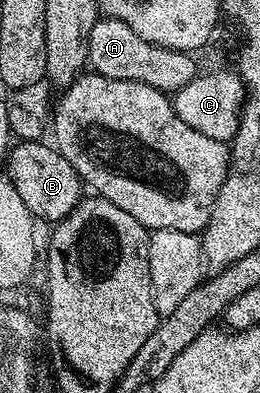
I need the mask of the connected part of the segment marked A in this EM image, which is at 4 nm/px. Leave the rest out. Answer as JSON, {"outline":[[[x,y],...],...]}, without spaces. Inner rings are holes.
{"outline":[[[98,18],[95,26],[91,26],[88,67],[101,76],[127,82],[143,82],[155,90],[172,94],[198,76],[199,67],[193,60],[196,59],[190,53],[167,50],[139,38],[139,34],[135,34],[135,30],[131,30],[131,26],[122,20]]]}

